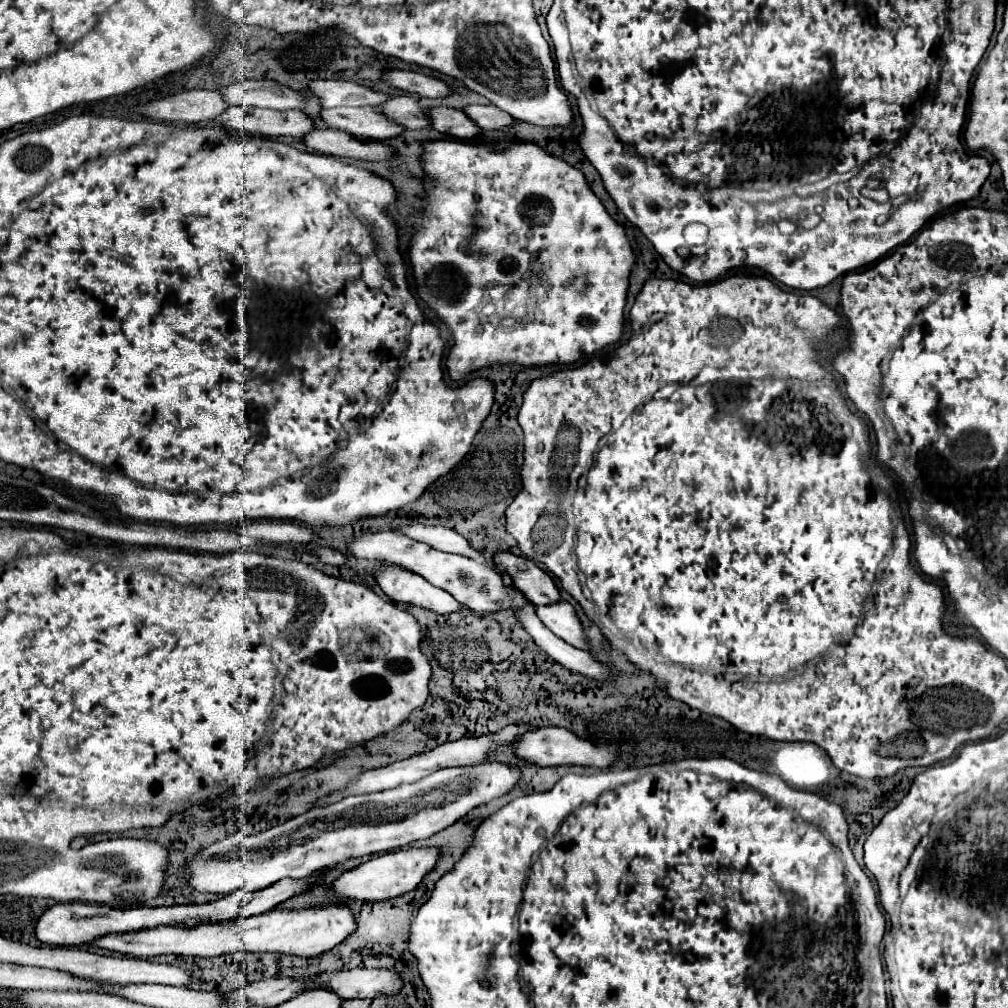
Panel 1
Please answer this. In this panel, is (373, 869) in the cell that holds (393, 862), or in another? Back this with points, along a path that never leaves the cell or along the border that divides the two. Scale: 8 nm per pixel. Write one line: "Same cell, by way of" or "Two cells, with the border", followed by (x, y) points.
Same cell, by way of (383, 865)

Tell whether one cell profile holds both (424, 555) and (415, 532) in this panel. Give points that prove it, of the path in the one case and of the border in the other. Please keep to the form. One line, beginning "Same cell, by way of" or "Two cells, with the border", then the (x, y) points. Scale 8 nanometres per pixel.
Two cells, with the border (396, 530), (396, 532), (409, 537), (410, 540), (420, 541), (425, 545), (430, 545), (433, 549), (470, 557), (479, 563), (484, 563)

